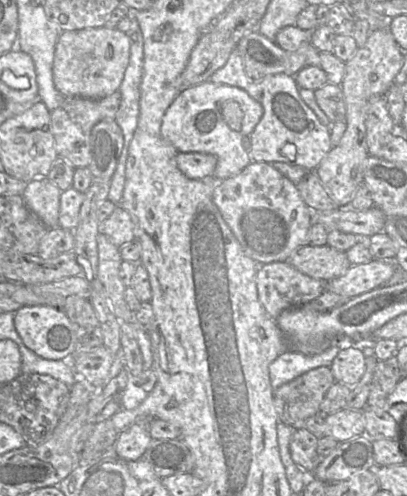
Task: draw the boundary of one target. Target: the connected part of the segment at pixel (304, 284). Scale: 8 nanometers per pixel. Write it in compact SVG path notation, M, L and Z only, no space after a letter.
M287 262L265 264L257 272L257 292L259 301L268 316L276 318L286 309L308 304L326 291L326 282L309 277Z

